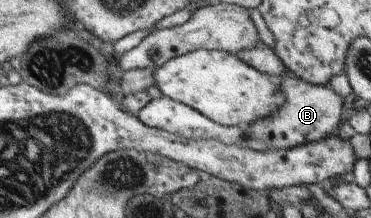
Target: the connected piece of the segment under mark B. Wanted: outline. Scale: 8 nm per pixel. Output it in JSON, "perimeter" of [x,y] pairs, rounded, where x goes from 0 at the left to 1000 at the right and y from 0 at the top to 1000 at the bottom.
{"perimeter":[[[795,353],[757,358],[752,413],[768,468],[725,532],[693,541],[660,578],[660,679],[687,697],[779,688],[811,661],[854,651],[906,606],[925,550],[922,445],[898,427],[889,394],[844,394]]]}

